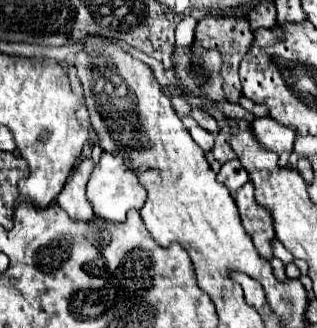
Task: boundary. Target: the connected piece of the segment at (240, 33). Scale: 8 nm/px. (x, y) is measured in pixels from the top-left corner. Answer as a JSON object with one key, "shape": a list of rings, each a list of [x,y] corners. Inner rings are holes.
{"shape":[[[207,16],[203,18],[197,28],[195,28],[195,42],[209,50],[219,50],[223,66],[221,66],[221,78],[223,78],[223,92],[225,92],[225,100],[231,104],[237,104],[241,98],[241,80],[239,80],[239,62],[245,58],[247,48],[251,48],[253,44],[253,32],[249,30],[249,22],[245,18],[213,18]]]}

